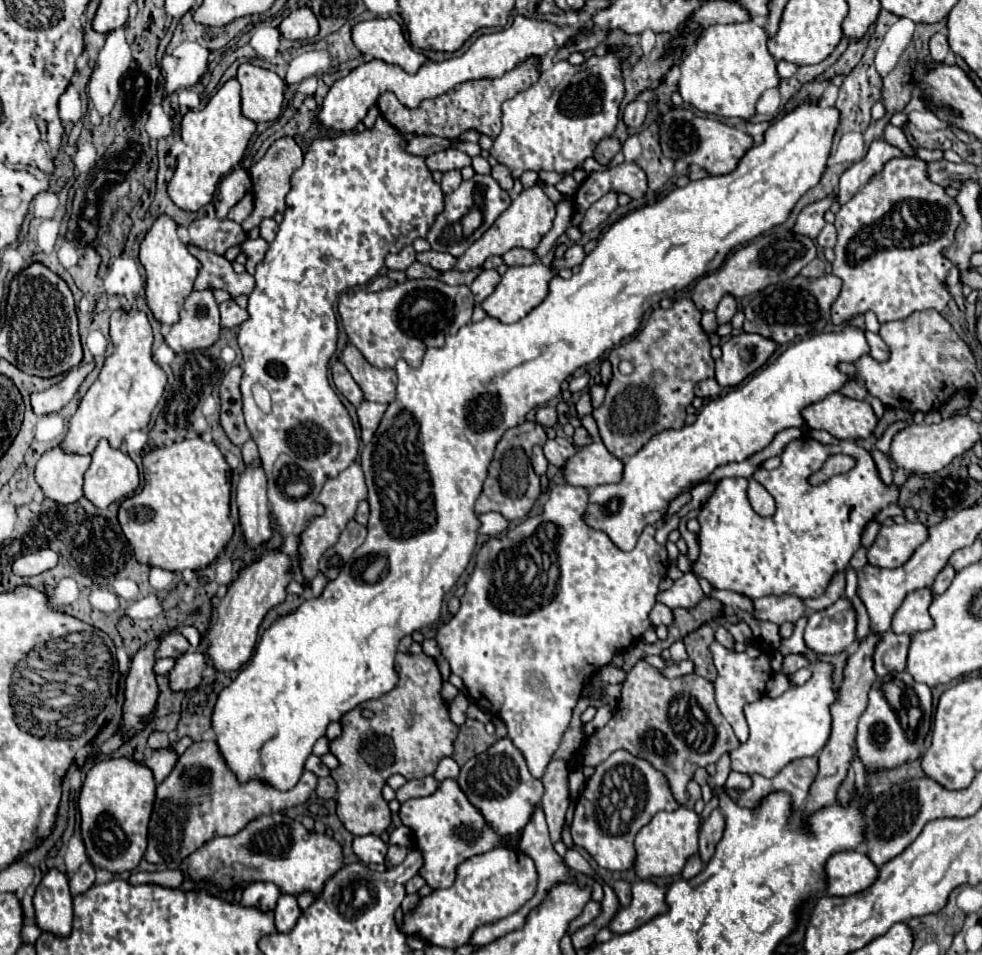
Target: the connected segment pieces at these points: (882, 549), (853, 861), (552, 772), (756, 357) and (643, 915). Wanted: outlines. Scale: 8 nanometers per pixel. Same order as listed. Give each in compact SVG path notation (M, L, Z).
M905 521L881 527L881 535L877 535L877 541L867 551L867 561L883 569L901 567L925 539L927 527L923 523Z
M839 851L825 863L827 895L847 897L867 889L875 877L877 867L861 851Z
M551 761L543 775L545 795L541 799L541 809L549 825L551 841L561 841L561 831L565 823L565 811L569 805L569 765L565 761Z
M739 333L723 343L721 349L723 355L715 361L715 379L721 387L737 387L769 361L777 343L763 335Z
M635 881L633 883L633 901L629 907L621 907L615 919L609 923L609 929L617 935L633 931L647 923L649 919L669 911L665 903L667 889L655 885L653 881Z

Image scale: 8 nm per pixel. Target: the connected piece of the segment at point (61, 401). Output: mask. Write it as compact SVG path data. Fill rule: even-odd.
M81 363L73 369L69 369L57 385L53 385L45 391L33 391L31 393L33 411L37 415L49 415L49 413L57 413L59 409L63 409L73 399L73 395L77 393L79 385L83 383L83 379L87 377L87 373L91 369L93 369L93 363Z

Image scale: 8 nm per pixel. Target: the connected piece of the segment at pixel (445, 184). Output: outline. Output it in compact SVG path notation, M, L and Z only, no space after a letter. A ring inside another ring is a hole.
M453 169L453 171L447 171L447 173L443 173L443 179L441 179L441 189L443 189L443 193L453 193L459 185L461 185L461 173L457 171L457 169Z

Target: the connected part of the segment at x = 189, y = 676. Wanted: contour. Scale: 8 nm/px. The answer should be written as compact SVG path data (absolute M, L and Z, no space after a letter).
M187 651L177 659L173 671L169 673L169 689L171 691L189 691L201 683L201 675L205 669L205 657L195 651Z

